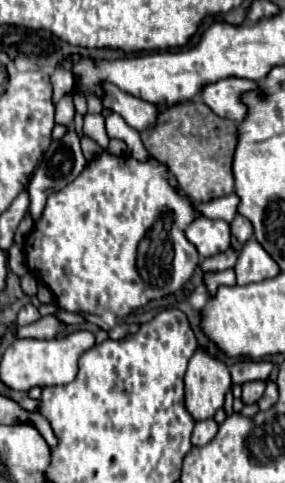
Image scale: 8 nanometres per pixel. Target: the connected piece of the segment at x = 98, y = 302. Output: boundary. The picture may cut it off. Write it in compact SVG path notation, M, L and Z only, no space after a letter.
M101 153L97 159L93 159L93 161L85 167L85 171L83 171L73 183L69 183L69 187L65 187L65 189L61 189L61 191L57 191L57 193L53 193L53 195L49 195L41 219L35 223L33 231L31 231L31 233L27 235L27 239L25 239L25 255L27 255L27 267L29 267L29 271L31 271L37 279L41 279L43 283L49 285L49 289L53 291L53 295L55 295L55 299L57 299L57 305L59 305L61 309L71 311L71 313L81 311L81 313L101 315L101 309L103 309L103 307L109 307L119 319L123 319L123 317L127 317L133 309L143 307L143 305L147 305L147 303L153 301L153 299L161 299L161 297L165 297L165 295L169 295L169 293L179 291L179 289L191 279L193 271L195 271L197 265L199 265L199 255L197 255L197 249L187 241L187 237L185 237L185 227L197 217L197 211L191 207L191 203L189 203L183 195L175 193L175 189L167 183L167 173L169 173L167 167L161 165L161 163L157 163L155 159L149 159L147 163L141 163L141 161L133 159L131 155L115 157L115 155L109 155L109 153Z

